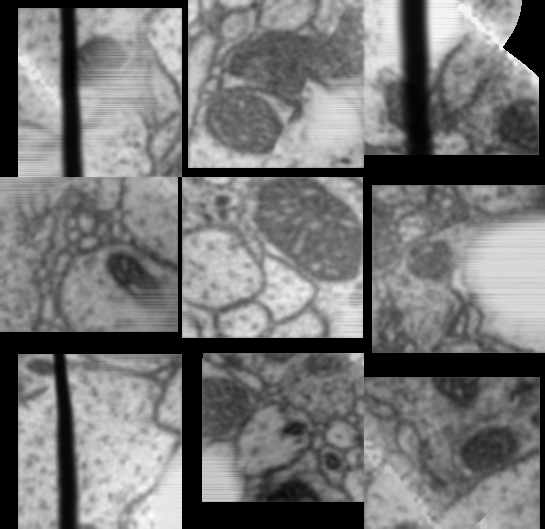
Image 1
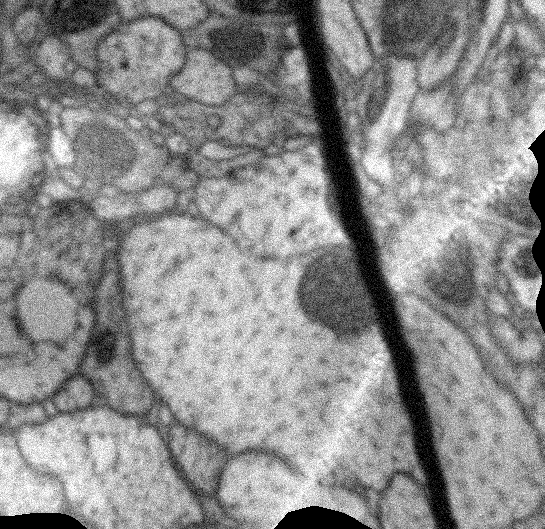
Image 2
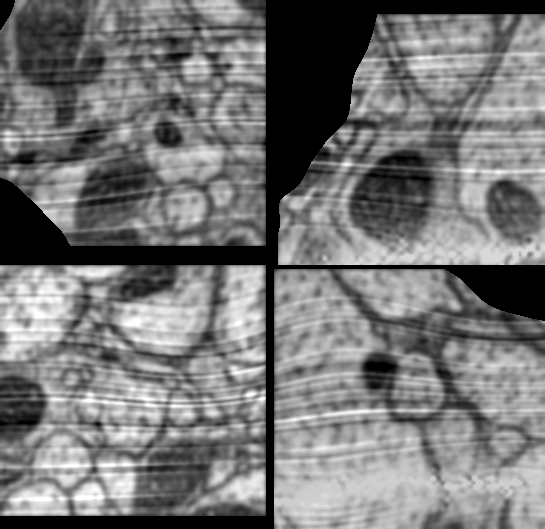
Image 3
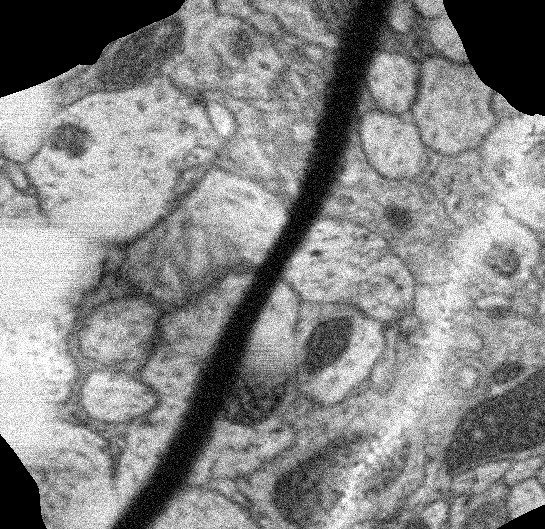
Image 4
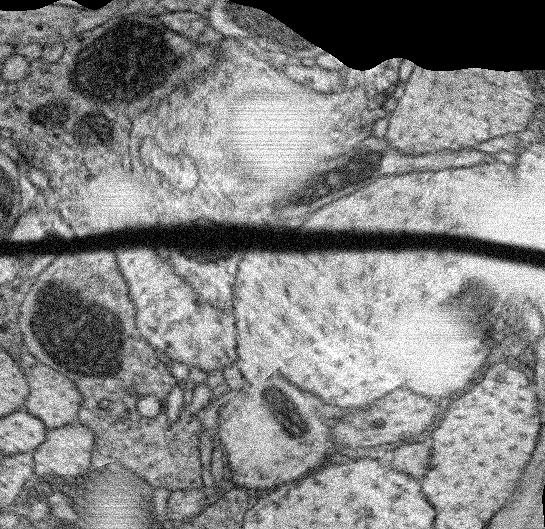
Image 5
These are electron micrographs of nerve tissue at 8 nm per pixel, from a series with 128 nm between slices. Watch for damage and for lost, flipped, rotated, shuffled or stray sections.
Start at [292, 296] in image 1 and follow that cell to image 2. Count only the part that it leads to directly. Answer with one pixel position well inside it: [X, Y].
[205, 84]

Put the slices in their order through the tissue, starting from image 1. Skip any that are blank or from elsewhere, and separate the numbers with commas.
1, 5, 3, 4, 2

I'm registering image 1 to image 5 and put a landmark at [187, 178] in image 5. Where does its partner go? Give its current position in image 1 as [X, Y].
[395, 414]

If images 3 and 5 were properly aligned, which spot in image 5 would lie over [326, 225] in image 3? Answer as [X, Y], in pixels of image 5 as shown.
[223, 58]

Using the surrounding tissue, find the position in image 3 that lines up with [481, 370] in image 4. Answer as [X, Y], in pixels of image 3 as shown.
[110, 38]

